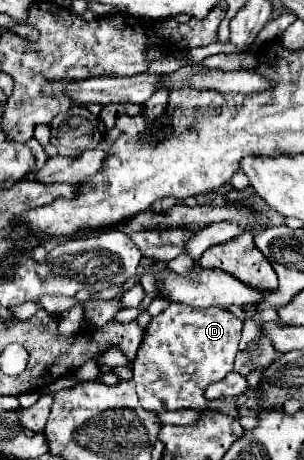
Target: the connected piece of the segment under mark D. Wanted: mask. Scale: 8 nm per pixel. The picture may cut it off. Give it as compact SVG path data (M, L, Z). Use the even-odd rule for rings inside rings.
M173 303L165 311L161 311L157 317L151 319L151 323L145 327L145 335L141 341L141 347L137 351L137 357L133 361L133 381L137 385L137 395L141 401L141 407L147 411L177 411L177 409L195 409L203 411L207 409L207 399L203 397L203 391L209 383L221 381L227 373L233 371L233 359L237 355L237 345L241 339L241 327L243 321L235 317L227 309L209 307L209 309L197 309Z

